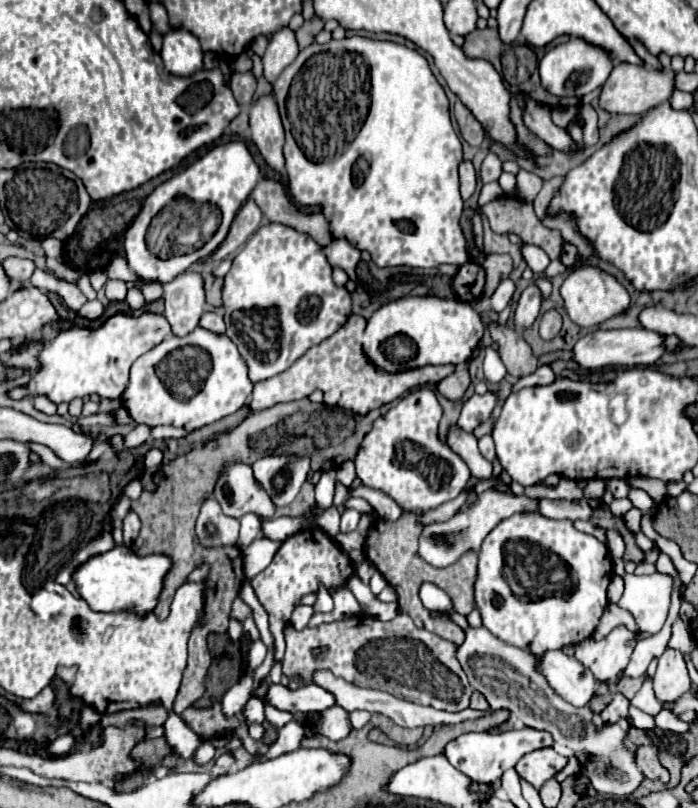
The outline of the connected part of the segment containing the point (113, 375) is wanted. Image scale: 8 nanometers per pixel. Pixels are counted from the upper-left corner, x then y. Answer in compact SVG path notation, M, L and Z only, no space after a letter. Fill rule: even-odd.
M118 313L98 329L72 327L60 331L54 341L50 345L44 345L44 349L40 351L38 367L32 373L30 383L12 387L8 391L8 397L34 399L38 395L44 395L56 405L70 403L74 397L88 397L92 393L100 395L102 399L120 399L122 389L126 389L130 365L142 353L146 353L146 349L158 345L166 335L170 335L168 321L164 319L164 315L154 313L142 313L140 317Z

